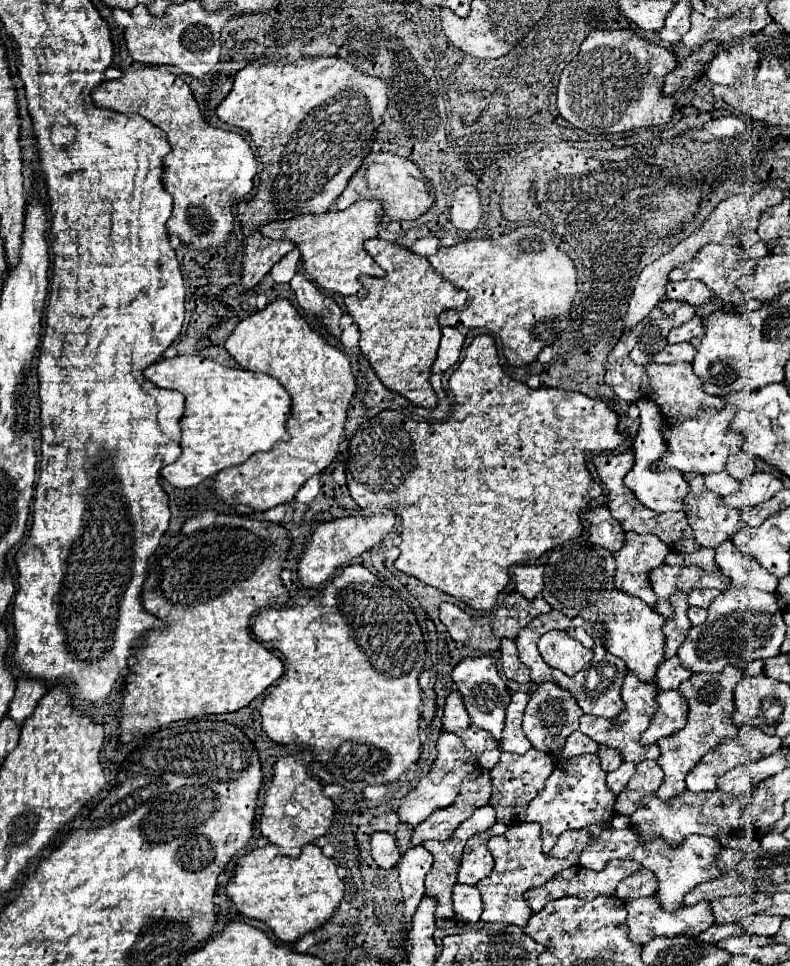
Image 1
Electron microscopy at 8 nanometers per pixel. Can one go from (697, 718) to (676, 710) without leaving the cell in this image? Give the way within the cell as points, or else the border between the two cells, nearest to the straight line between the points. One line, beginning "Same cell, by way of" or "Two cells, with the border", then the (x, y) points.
Two cells, with the border (657, 744), (658, 739), (673, 735), (676, 731), (683, 729), (686, 724), (689, 707), (686, 700), (678, 693), (678, 690)

